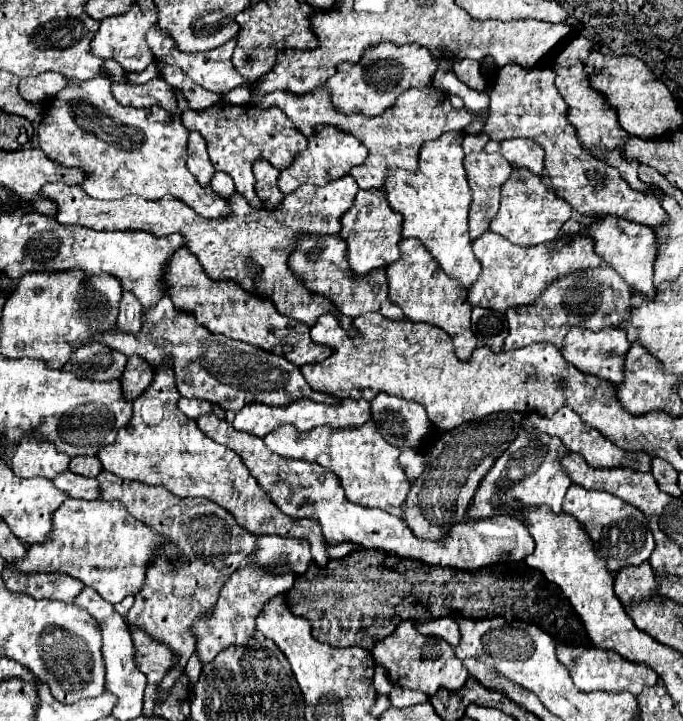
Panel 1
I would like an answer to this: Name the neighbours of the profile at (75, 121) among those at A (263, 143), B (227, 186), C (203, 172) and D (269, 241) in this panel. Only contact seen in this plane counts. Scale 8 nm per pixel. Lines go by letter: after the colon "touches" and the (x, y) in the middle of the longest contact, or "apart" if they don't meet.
A: touches (182, 122)
B: touches (217, 193)
C: touches (188, 168)
D: touches (159, 199)

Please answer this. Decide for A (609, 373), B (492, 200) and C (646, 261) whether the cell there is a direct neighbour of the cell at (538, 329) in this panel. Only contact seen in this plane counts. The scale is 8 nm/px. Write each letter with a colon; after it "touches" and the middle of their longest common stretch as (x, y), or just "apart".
A: touches (585, 328)
B: apart
C: touches (620, 277)

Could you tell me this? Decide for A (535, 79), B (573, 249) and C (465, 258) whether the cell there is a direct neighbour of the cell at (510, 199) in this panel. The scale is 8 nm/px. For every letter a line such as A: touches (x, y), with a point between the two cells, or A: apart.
A: touches (556, 193)
B: touches (518, 244)
C: apart

